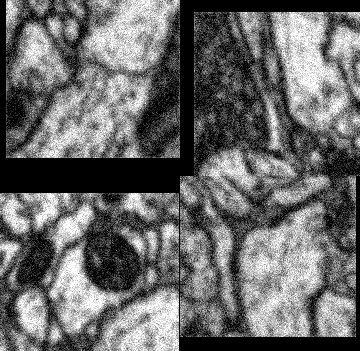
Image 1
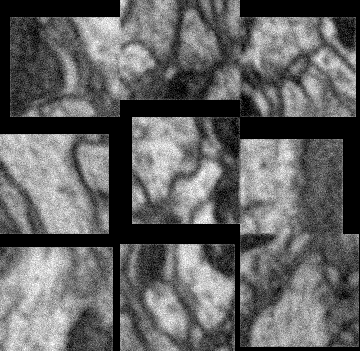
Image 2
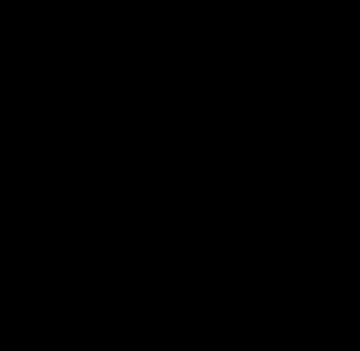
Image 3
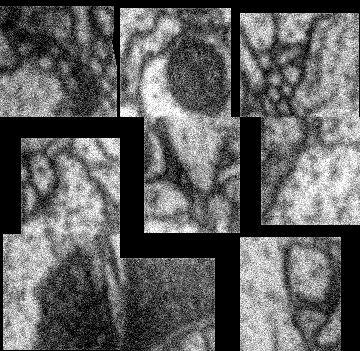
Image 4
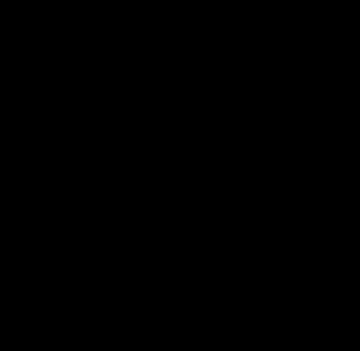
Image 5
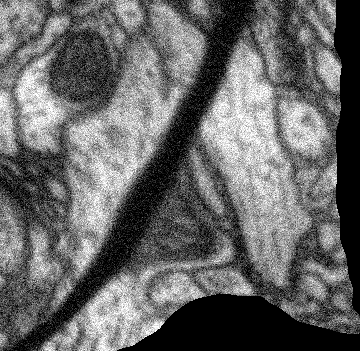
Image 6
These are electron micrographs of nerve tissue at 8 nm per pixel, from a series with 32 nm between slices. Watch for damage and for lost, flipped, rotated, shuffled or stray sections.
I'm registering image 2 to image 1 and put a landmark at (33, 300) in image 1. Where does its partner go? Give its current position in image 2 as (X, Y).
(163, 299)

